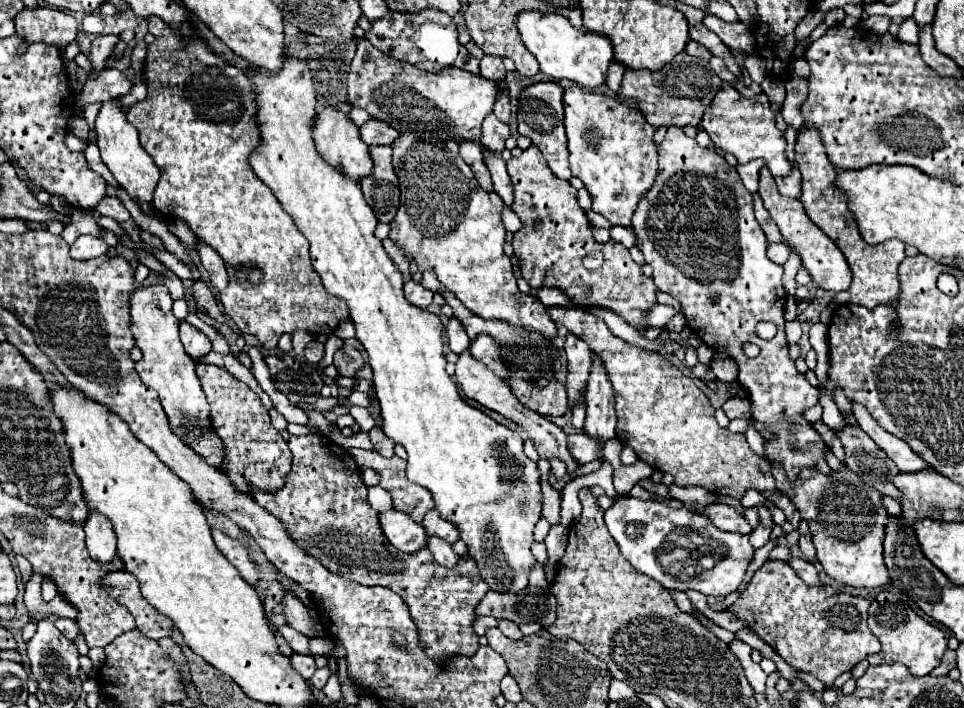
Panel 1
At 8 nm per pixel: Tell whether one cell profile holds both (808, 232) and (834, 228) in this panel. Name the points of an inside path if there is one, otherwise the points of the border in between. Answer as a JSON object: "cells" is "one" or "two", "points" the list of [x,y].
{"cells":"two","points":[[799,199],[803,208],[805,208],[807,216],[835,242],[839,250],[845,255],[847,264],[851,269],[851,286],[845,291],[836,293]]}

